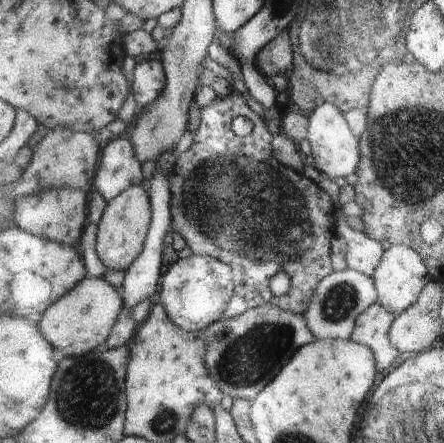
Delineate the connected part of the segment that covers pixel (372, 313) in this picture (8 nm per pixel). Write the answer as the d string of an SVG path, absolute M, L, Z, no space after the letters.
M380 303L366 310L360 318L353 339L374 349L378 357L378 370L389 373L392 364L402 361L404 355L392 344L390 330L396 322L397 314L392 314Z

